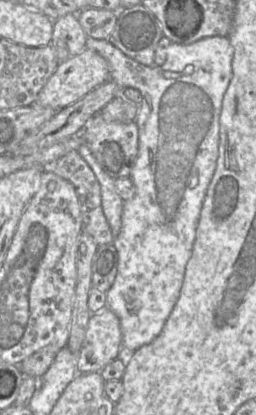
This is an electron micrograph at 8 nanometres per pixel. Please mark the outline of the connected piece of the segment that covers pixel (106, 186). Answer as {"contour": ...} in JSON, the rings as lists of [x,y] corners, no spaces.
{"contour":[[[85,144],[78,149],[78,152],[90,166],[100,184],[102,209],[115,239],[121,229],[124,203],[116,190],[115,179],[104,172]]]}

